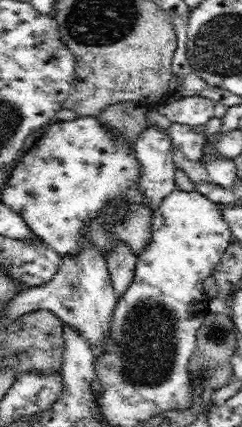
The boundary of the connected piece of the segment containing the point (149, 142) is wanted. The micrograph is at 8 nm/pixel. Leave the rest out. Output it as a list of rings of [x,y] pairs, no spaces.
[[[150,125],[135,141],[136,158],[140,162],[138,188],[152,211],[158,209],[166,195],[176,190],[174,171],[177,166],[172,159],[170,139],[167,130]]]

